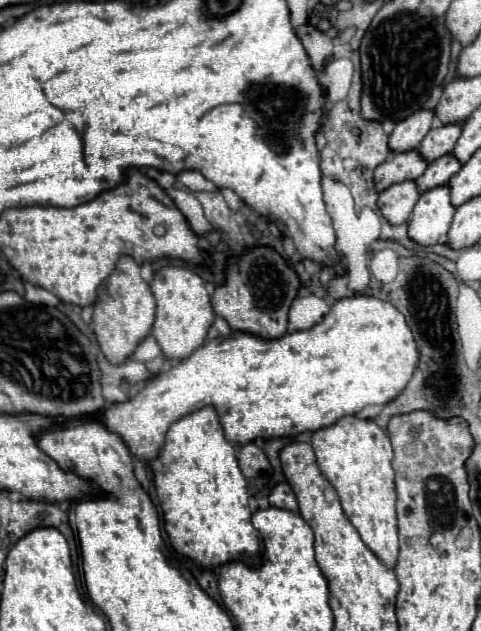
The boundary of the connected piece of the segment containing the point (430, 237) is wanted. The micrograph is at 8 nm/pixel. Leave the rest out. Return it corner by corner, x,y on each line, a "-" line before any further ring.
441,185
421,193
407,225
409,237
419,245
441,243
451,227
455,207
449,199
449,187

